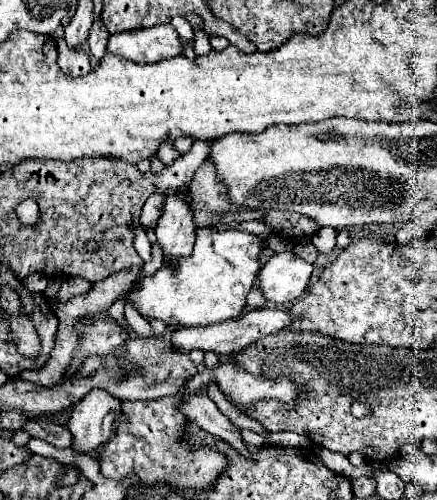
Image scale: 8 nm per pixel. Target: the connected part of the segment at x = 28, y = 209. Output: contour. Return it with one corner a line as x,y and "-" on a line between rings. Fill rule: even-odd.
26,199
16,207
16,217
22,225
36,225
40,221
40,209
34,199

